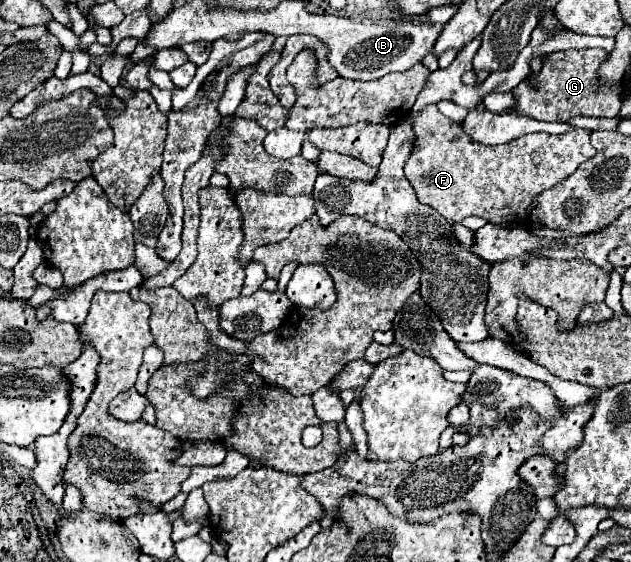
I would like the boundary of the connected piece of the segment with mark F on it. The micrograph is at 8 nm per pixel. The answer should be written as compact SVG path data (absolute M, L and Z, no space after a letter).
M434 104L424 106L412 120L414 126L414 148L410 152L410 158L404 166L406 178L410 180L418 202L432 206L438 214L442 214L450 222L462 222L466 216L480 216L490 224L520 224L526 218L526 210L534 196L540 192L556 186L582 162L594 156L594 148L590 144L590 132L588 130L570 130L566 134L524 134L516 140L510 140L500 146L484 146L476 140L472 140L462 124L452 122L444 114L438 112Z

